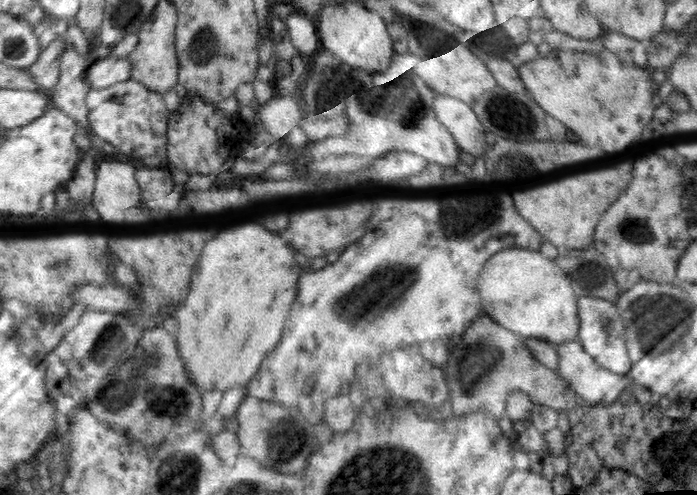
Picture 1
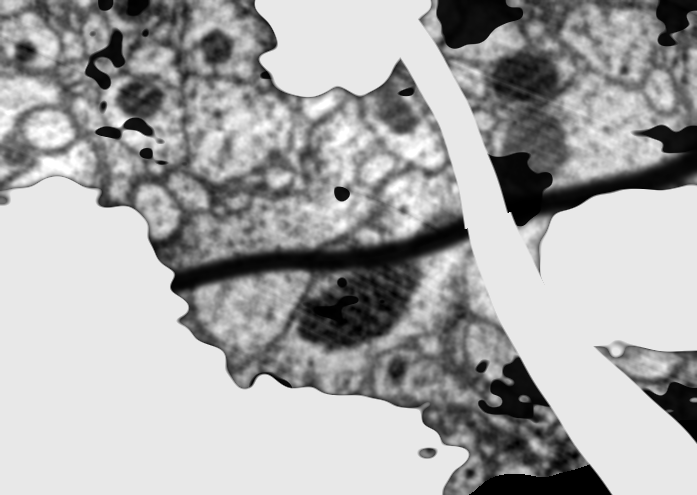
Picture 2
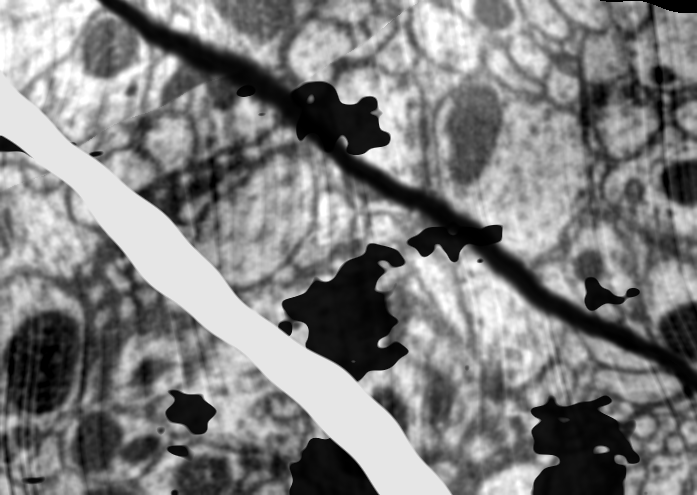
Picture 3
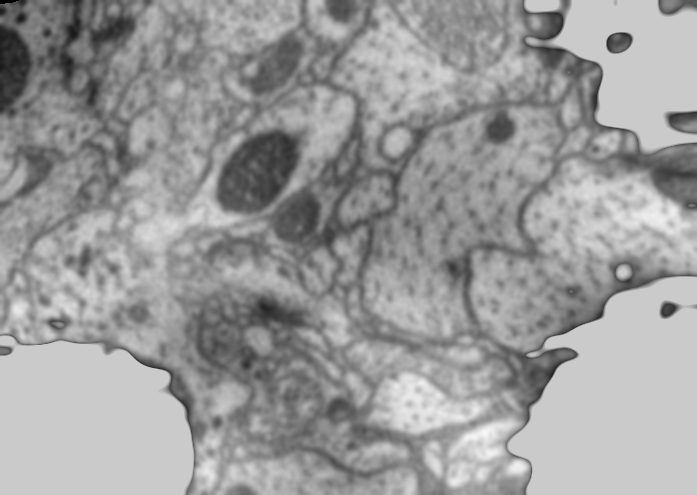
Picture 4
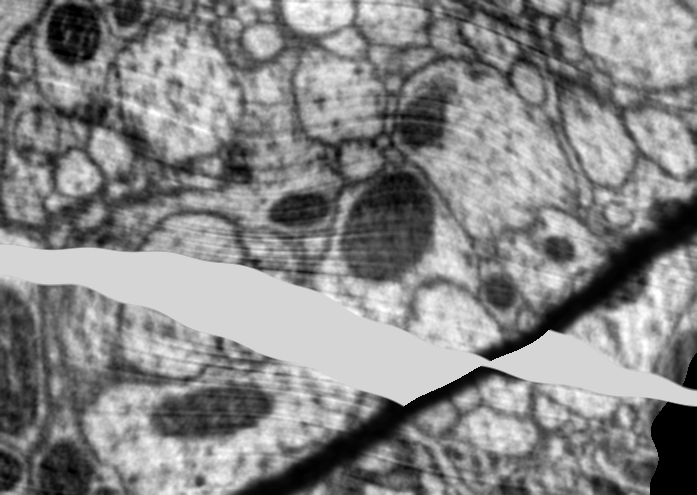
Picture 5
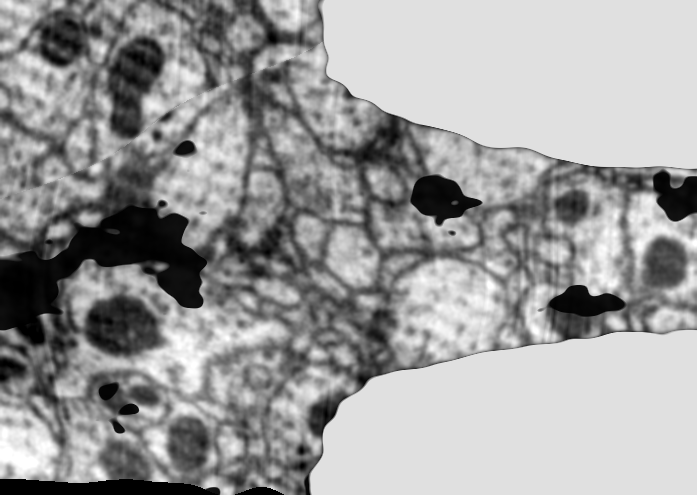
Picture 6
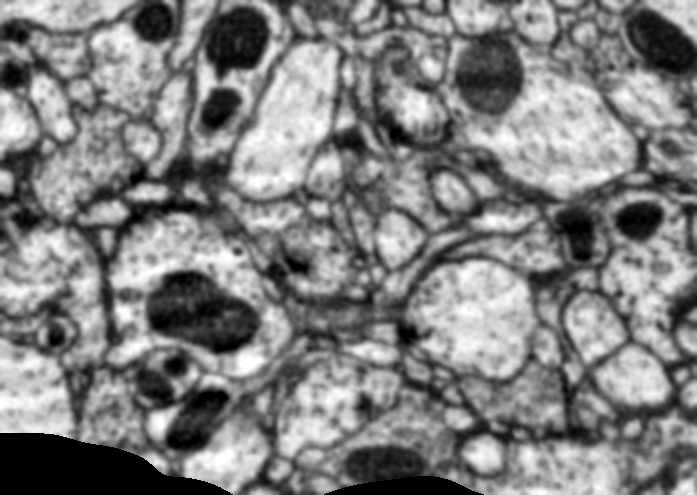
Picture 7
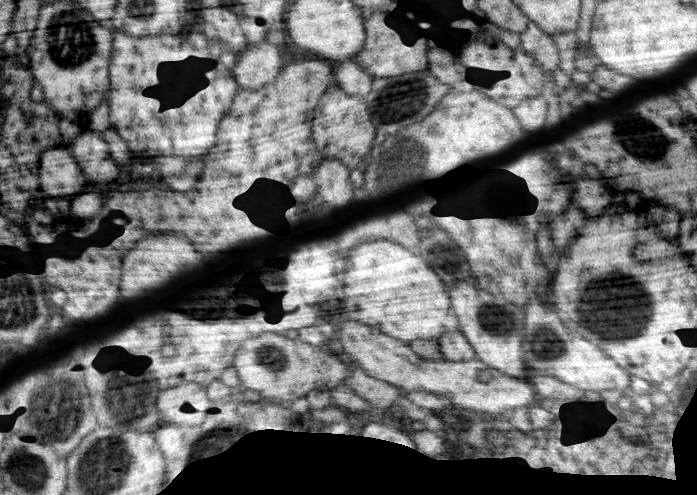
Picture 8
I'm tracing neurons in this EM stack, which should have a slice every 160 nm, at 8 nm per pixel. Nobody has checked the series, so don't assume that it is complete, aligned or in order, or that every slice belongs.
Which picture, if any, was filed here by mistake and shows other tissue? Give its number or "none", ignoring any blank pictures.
4

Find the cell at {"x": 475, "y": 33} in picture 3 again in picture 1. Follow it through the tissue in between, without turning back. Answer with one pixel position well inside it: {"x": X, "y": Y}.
{"x": 454, "y": 70}

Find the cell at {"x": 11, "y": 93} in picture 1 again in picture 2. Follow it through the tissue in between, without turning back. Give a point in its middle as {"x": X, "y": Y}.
{"x": 51, "y": 130}

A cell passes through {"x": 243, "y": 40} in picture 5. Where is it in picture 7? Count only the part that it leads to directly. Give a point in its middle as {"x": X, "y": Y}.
{"x": 368, "y": 1}

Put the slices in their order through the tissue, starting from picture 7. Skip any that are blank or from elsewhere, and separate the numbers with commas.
7, 6, 3, 5, 8, 2, 1

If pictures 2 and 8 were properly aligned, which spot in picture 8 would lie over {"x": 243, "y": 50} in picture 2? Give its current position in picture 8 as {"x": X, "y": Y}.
{"x": 176, "y": 16}

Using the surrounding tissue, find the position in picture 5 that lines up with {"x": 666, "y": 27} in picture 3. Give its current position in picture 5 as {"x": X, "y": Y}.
{"x": 616, "y": 16}

